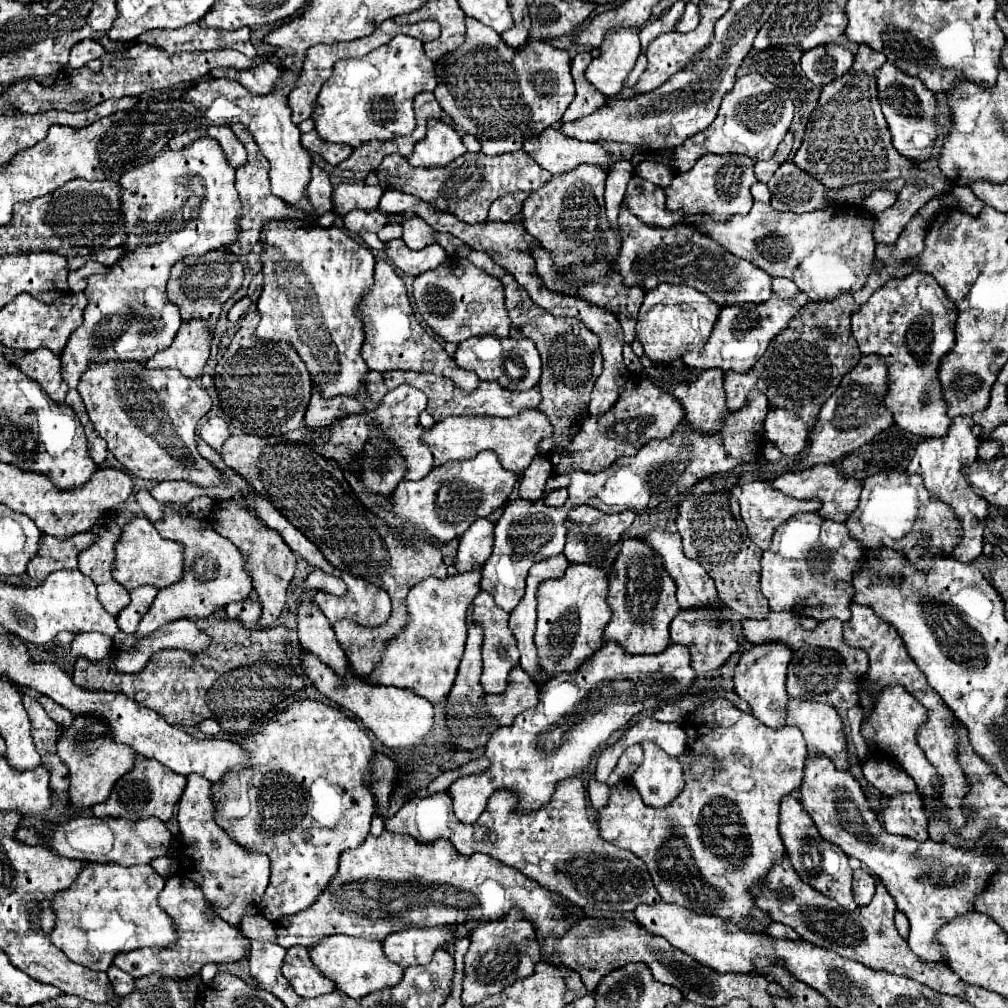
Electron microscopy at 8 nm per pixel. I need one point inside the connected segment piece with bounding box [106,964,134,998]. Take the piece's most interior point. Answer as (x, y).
(123, 983)

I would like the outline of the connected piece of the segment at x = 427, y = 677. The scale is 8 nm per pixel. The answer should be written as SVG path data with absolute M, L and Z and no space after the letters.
M480 570L462 574L456 572L454 576L446 576L442 580L424 578L418 582L406 598L406 626L388 642L388 646L384 646L382 658L374 670L362 678L370 684L412 690L430 704L446 702L464 652L468 606L480 592L478 580Z

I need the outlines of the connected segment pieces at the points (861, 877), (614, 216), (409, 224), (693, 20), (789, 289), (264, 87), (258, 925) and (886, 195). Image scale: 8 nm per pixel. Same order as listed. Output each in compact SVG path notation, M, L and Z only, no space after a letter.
M862 868L854 870L854 882L852 882L852 890L854 890L854 898L856 904L868 904L872 894L874 894L874 876Z
M620 160L618 164L614 164L614 168L610 170L608 180L606 180L606 216L608 216L612 230L616 230L616 232L620 230L618 214L620 214L620 204L624 198L626 184L632 176L632 170L634 170L634 166L628 160Z
M414 216L410 220L404 220L402 222L402 232L404 232L402 240L412 250L420 250L428 242L434 242L434 230L418 216Z
M688 2L688 4L686 4L686 12L684 12L682 20L678 22L676 30L678 30L678 32L690 32L690 30L694 30L696 26L698 26L698 6L692 4L692 2Z
M774 278L772 280L772 290L774 294L782 296L782 298L792 298L796 292L798 292L798 286L790 280L790 278Z
M262 62L260 66L256 66L252 72L254 82L244 82L244 88L252 94L268 94L272 90L276 90L276 80L278 80L278 68L270 62Z
M248 914L248 916L242 916L240 930L242 930L242 934L244 934L246 938L250 938L250 940L276 942L276 934L274 934L272 922L266 920L262 914Z
M876 190L876 192L872 192L872 194L866 198L866 208L868 208L872 214L880 214L880 212L884 212L886 208L890 208L896 200L898 200L898 194L896 194L896 192Z

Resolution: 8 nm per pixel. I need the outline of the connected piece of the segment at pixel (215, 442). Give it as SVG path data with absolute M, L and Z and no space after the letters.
M218 416L208 418L208 420L200 426L200 436L202 436L214 450L220 450L222 442L230 436L226 420L224 420L224 418L218 418Z

